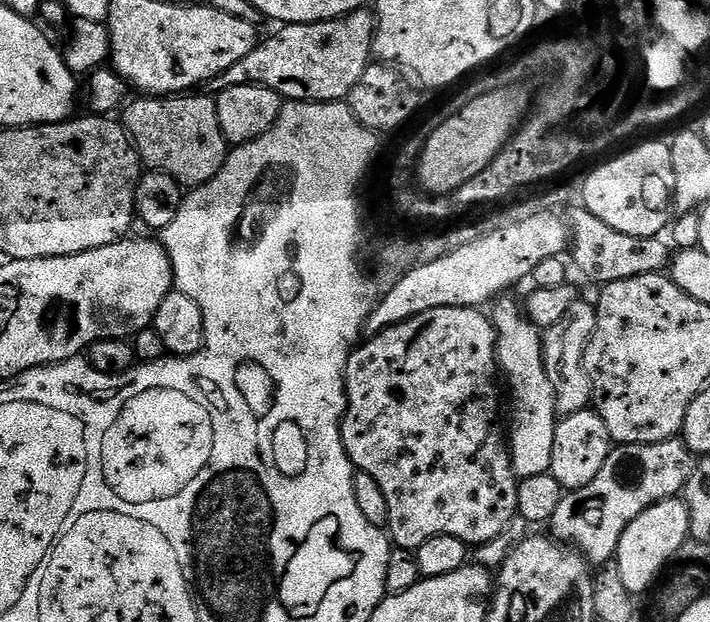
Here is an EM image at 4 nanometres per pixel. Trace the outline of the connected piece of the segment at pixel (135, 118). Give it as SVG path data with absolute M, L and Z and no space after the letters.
M200 94L136 98L140 100L129 103L122 117L124 130L141 161L151 171L166 173L188 190L210 182L222 170L230 151L222 126L218 126L215 99L208 94L196 95Z

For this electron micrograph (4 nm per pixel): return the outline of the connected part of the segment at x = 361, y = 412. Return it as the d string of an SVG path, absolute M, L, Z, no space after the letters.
M439 308L438 310L426 310L426 314L418 314L414 318L410 318L401 324L395 324L389 328L385 328L382 332L377 332L371 338L365 339L348 357L348 364L344 368L344 390L348 393L348 405L344 411L344 421L340 423L340 437L344 443L346 454L352 459L353 465L359 471L370 474L370 478L374 478L374 482L378 482L378 486L382 486L382 494L386 494L386 506L388 507L388 527L386 529L391 543L400 550L415 550L422 546L422 542L426 542L430 538L438 538L439 536L449 536L450 538L458 538L462 543L469 546L479 546L490 542L494 538L498 538L498 534L502 534L506 530L508 524L513 523L517 519L518 513L518 490L516 485L518 477L514 469L512 469L512 454L510 451L509 441L506 439L506 432L500 429L500 388L496 385L496 376L498 380L498 365L496 363L496 329L487 315L483 316L480 308Z

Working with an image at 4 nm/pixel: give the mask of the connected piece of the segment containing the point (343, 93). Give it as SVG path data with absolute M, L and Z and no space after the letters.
M359 8L349 16L339 16L317 24L285 24L275 29L269 40L261 39L242 62L234 62L218 78L208 81L206 88L215 94L230 86L243 84L260 84L263 88L274 90L288 102L340 102L358 86L358 78L366 74L368 65L373 63L372 43L376 37L376 17L368 8Z

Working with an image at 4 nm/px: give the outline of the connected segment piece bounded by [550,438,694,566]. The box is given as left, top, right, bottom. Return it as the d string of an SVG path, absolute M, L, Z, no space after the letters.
M673 438L670 440L663 440L662 442L654 442L653 444L622 444L613 447L610 458L606 458L606 466L602 466L602 471L598 474L598 478L594 478L594 482L590 482L590 486L582 486L582 490L577 492L568 492L563 498L562 502L558 502L558 510L554 510L554 518L550 521L551 535L555 537L559 543L565 546L571 546L588 561L592 566L603 566L613 559L618 550L618 542L622 538L622 534L626 530L626 526L630 526L630 522L634 522L634 518L638 518L638 514L642 514L650 506L654 506L663 500L671 500L679 497L684 491L686 482L690 478L694 467L694 453L685 446L683 439Z

